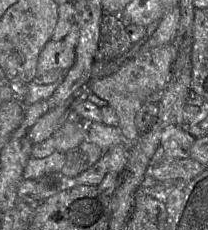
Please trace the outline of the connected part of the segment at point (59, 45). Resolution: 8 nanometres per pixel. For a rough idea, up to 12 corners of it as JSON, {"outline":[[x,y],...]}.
{"outline":[[49,40],[39,54],[36,77],[67,72],[75,48]]}

